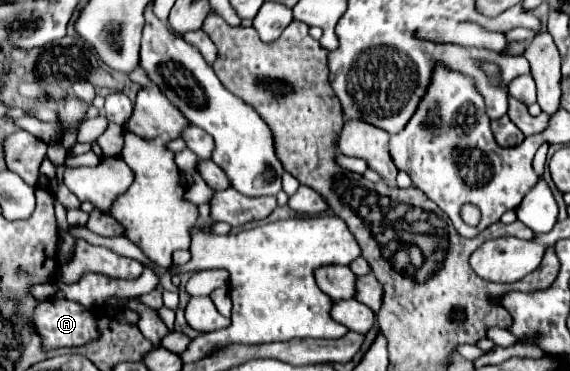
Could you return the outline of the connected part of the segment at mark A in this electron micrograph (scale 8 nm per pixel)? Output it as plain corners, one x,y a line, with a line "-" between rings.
46,299
40,301
34,309
32,323
36,327
36,333
42,339
42,349
60,349
60,347
82,347
94,339
98,339
98,321
92,311
84,309
80,303
66,301
66,299

